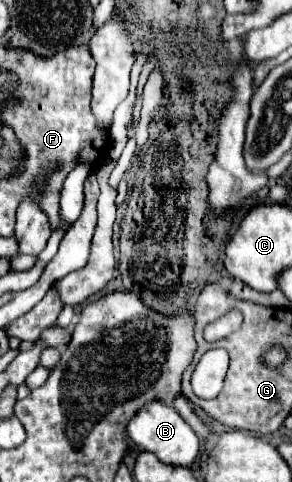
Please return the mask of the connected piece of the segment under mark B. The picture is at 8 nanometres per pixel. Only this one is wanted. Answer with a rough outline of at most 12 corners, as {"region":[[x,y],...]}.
{"region":[[158,400],[126,432],[162,462],[190,466],[200,442],[190,424]]}

